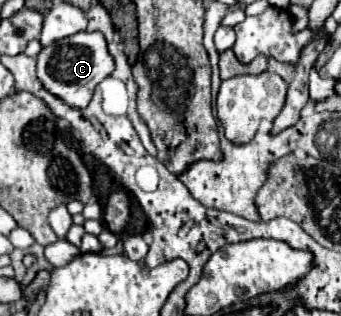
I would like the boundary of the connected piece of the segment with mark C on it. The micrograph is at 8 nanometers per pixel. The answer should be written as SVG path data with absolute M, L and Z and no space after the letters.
M78 32L74 36L68 36L66 40L58 40L46 48L40 50L38 54L38 78L40 82L58 98L62 98L66 104L74 106L74 108L86 108L88 102L92 100L94 88L114 70L114 58L108 52L108 44L102 32Z

